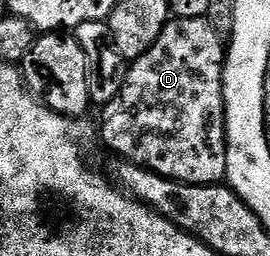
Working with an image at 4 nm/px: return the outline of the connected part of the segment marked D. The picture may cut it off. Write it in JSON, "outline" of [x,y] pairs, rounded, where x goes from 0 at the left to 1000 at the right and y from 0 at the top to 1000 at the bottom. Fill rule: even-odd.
{"outline":[[[759,66],[663,70],[619,86],[593,125],[578,172],[533,203],[500,242],[478,246],[459,289],[459,316],[437,355],[437,371],[374,434],[378,445],[378,539],[407,586],[426,586],[444,613],[467,617],[470,637],[519,648],[533,664],[556,664],[600,695],[622,695],[637,711],[681,711],[693,727],[789,727],[819,715],[837,691],[837,410],[830,406],[830,281],[822,262],[837,254],[841,184],[830,156],[804,137],[800,109]]]}

